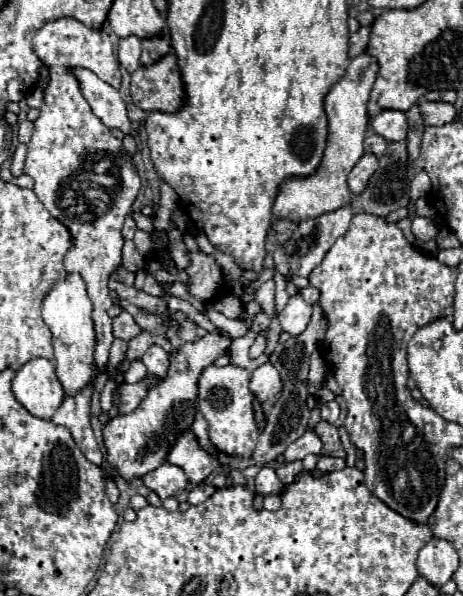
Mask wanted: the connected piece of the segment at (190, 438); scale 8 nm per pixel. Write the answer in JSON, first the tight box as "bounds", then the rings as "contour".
{"bounds":[166,431,220,485],"contour":[[[186,431],[186,433],[178,435],[178,439],[172,445],[166,461],[182,467],[192,485],[202,483],[220,465],[214,455],[200,449],[192,431]]]}

